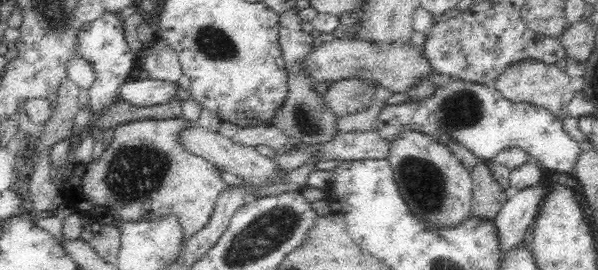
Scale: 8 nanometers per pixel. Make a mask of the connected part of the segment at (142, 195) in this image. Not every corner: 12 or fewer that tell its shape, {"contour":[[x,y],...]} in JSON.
{"contour":[[181,117],[117,126],[63,204],[123,221],[177,215],[187,240],[228,186]]}

